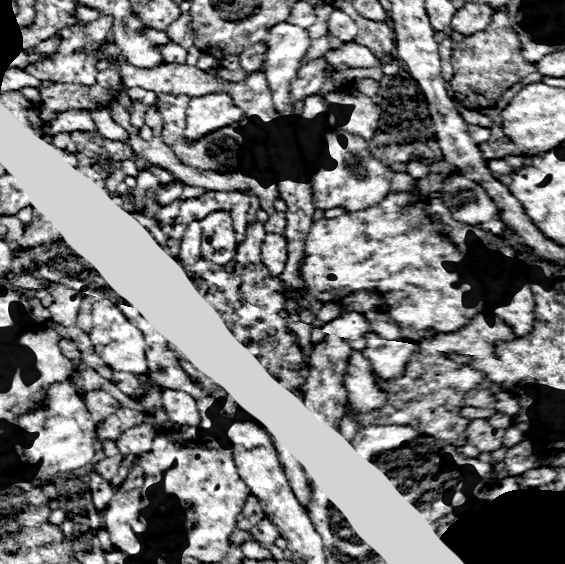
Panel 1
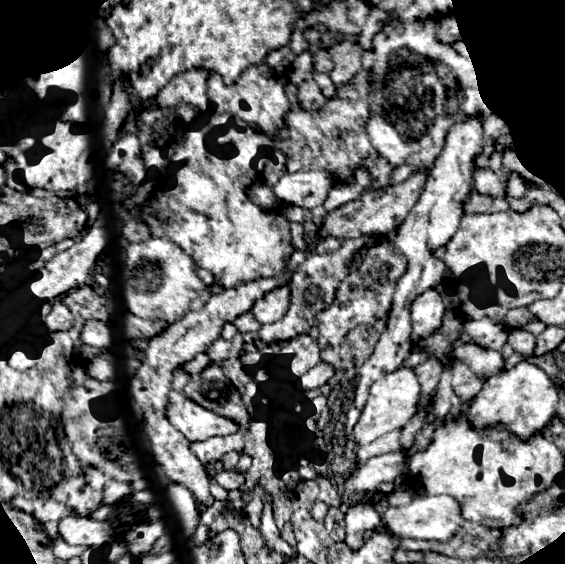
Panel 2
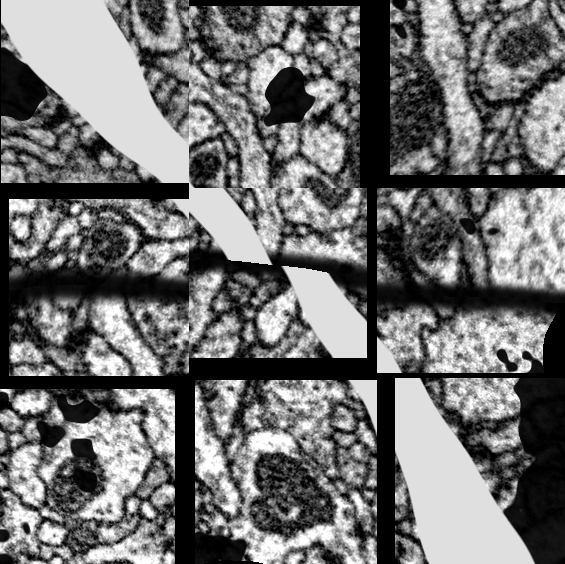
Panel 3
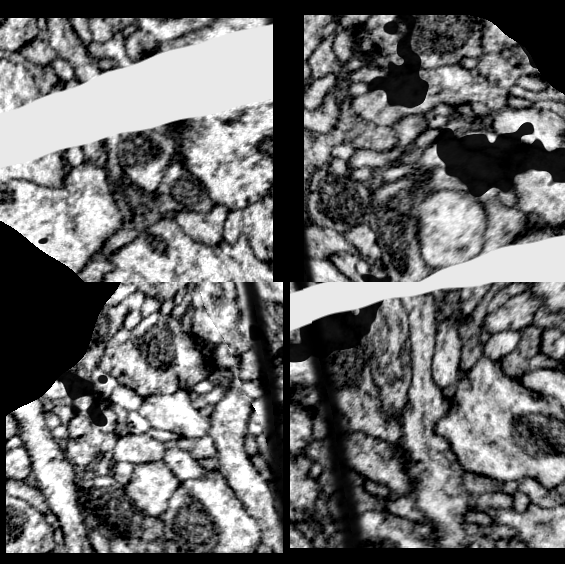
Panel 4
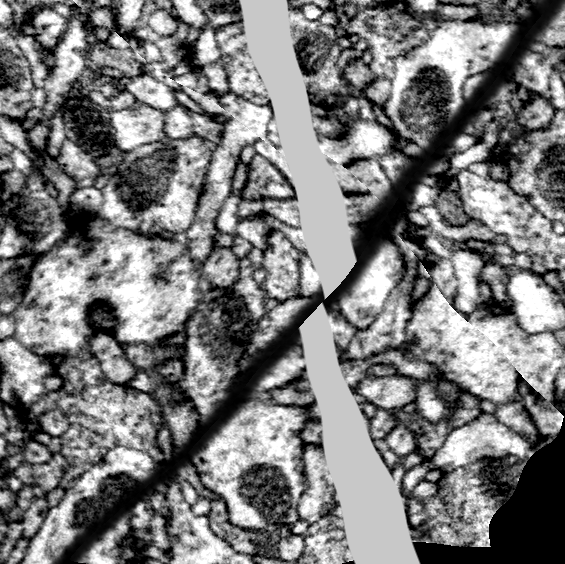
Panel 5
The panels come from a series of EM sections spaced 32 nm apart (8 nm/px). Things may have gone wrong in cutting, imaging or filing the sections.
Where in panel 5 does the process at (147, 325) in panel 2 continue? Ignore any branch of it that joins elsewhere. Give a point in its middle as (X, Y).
(179, 127)

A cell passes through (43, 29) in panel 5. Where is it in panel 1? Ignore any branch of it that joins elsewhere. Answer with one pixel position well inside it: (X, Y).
(439, 7)

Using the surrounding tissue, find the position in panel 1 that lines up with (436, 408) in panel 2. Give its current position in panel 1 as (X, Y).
(91, 370)

